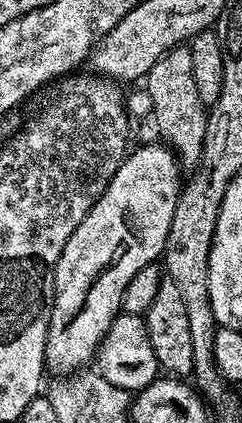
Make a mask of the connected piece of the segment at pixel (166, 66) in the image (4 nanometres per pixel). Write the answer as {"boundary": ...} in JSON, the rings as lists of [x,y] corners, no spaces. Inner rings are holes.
{"boundary":[[[174,47],[162,58],[158,58],[158,62],[154,62],[154,66],[148,71],[146,83],[152,112],[154,117],[156,116],[156,128],[160,131],[159,139],[176,153],[181,169],[195,169],[202,158],[202,146],[206,142],[208,108],[202,102],[202,98],[198,98],[188,47]]]}

